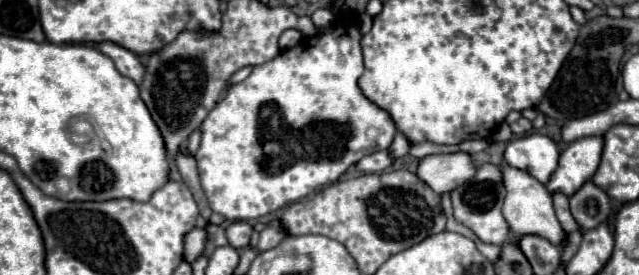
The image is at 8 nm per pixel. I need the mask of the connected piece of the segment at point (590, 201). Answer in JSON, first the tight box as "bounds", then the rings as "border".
{"bounds":[569,181,613,231],"border":[[[587,181],[579,191],[575,191],[569,197],[569,205],[571,205],[571,215],[575,217],[575,221],[583,231],[607,223],[613,215],[613,205],[609,195],[603,189],[595,187],[593,181]]]}

